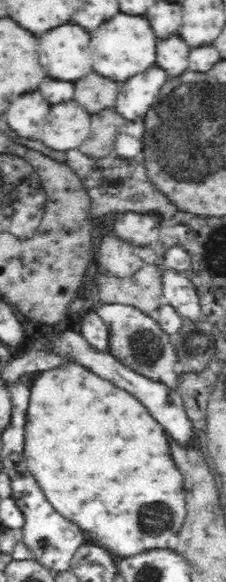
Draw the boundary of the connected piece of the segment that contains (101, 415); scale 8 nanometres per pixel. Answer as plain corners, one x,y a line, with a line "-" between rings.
74,361
67,362
68,364
56,366
52,370
40,372
38,378
30,386
30,404
28,404
28,410
26,410
23,450
23,459
27,469
38,480
40,488
46,492
46,496
54,504
54,508
62,516
66,516
68,520
78,524
84,532
90,532
88,534
90,540
94,540
98,546
103,546
110,552
122,557
131,557
140,554
142,551
147,551
149,548
164,548
168,538
174,532
178,534
186,516
184,496
182,496
182,476
180,476
174,460
170,458
170,450
168,450
168,442
166,442
164,430
160,428
160,424
148,414
148,410
132,394
128,394
126,390
114,386
110,380
104,380
104,378
97,376
94,372
90,372
84,366
78,366
78,363
74,364

